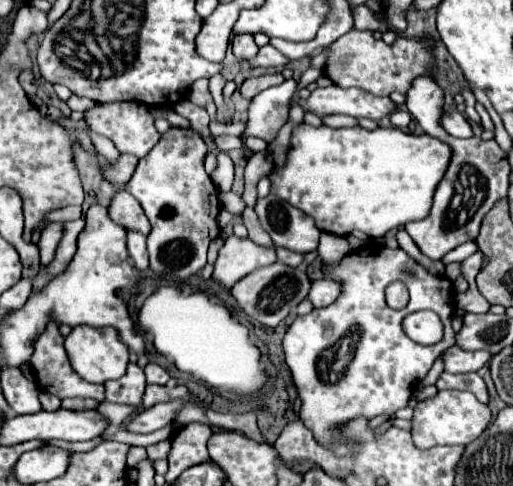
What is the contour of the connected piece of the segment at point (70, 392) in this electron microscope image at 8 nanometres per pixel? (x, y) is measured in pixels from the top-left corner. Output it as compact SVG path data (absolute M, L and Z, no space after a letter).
M49 322L47 328L45 328L45 332L37 338L35 352L31 356L31 368L35 372L37 384L45 392L51 392L51 394L59 396L61 400L63 398L93 398L97 402L103 402L105 400L105 386L103 384L89 384L89 382L85 382L83 378L79 378L71 370L69 360L67 360L67 354L65 354L65 348L63 348L63 336L59 334L59 326L55 322Z

